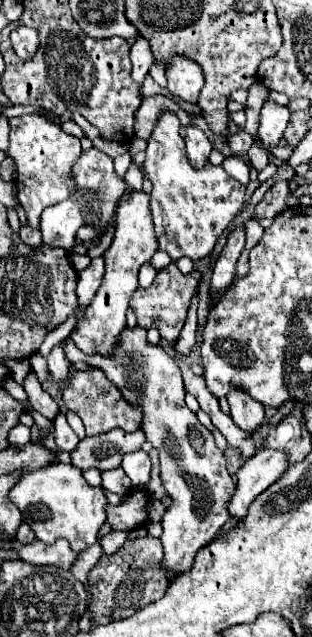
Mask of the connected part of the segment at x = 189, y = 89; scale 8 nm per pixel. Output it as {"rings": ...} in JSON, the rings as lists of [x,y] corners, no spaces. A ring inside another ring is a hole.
{"rings":[[[174,55],[166,67],[168,89],[190,103],[196,103],[200,89],[204,85],[202,67],[186,55]]]}

